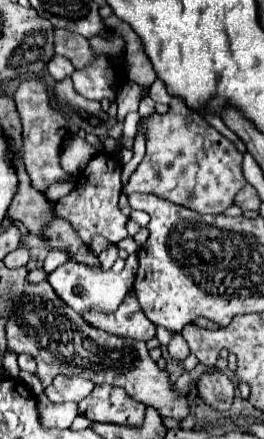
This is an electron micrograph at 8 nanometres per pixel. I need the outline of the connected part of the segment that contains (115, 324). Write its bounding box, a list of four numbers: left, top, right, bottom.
[83,295,157,341]

